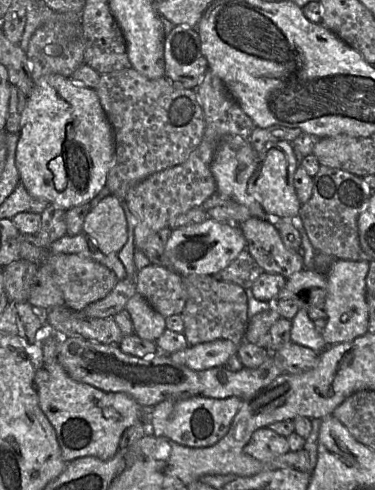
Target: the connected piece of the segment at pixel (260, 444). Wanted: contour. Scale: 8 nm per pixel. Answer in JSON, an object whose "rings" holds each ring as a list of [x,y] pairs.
{"rings":[[[269,427],[257,429],[244,447],[244,452],[261,462],[270,462],[290,451],[287,437]]]}

